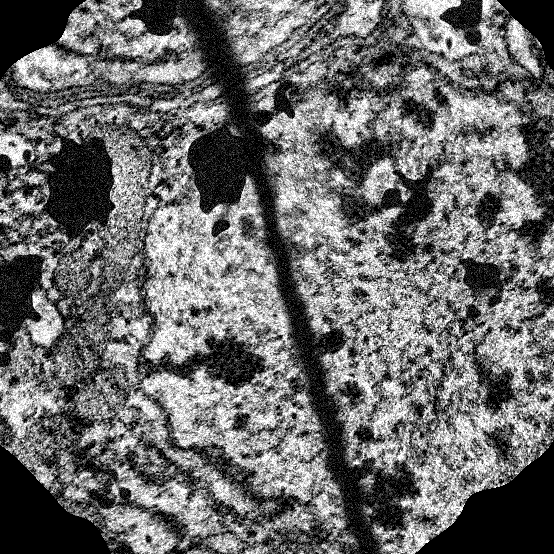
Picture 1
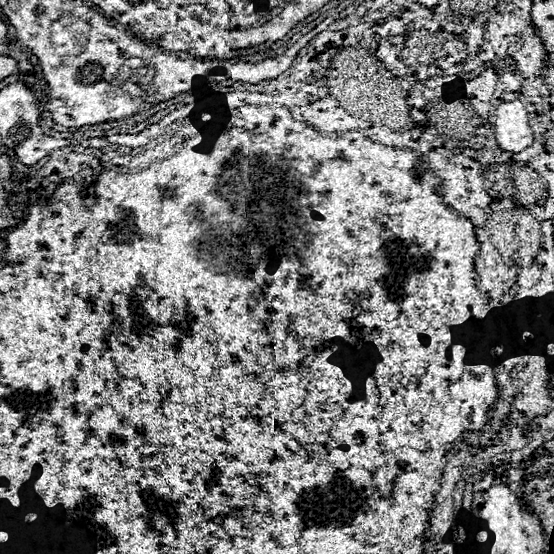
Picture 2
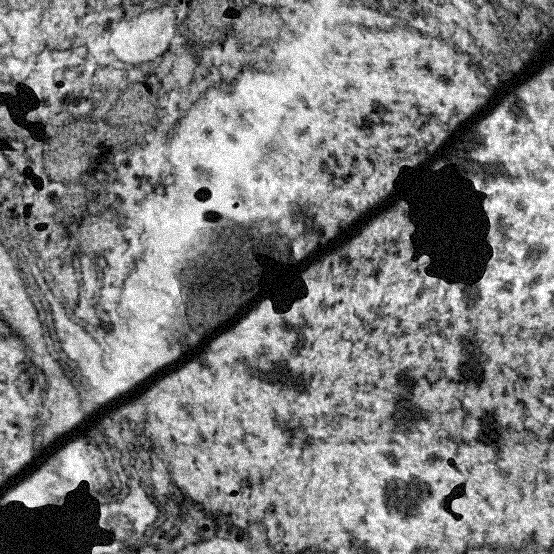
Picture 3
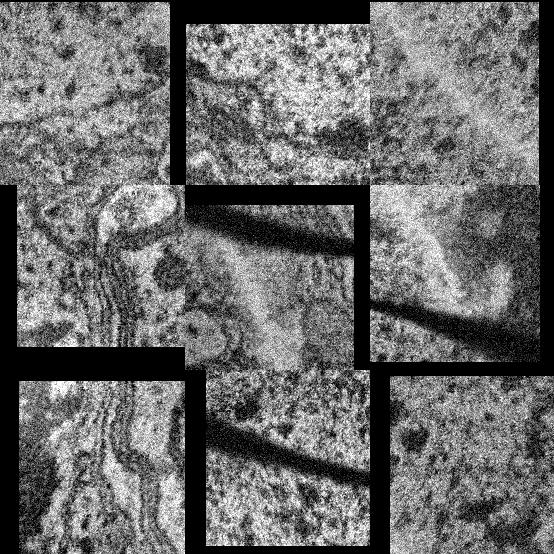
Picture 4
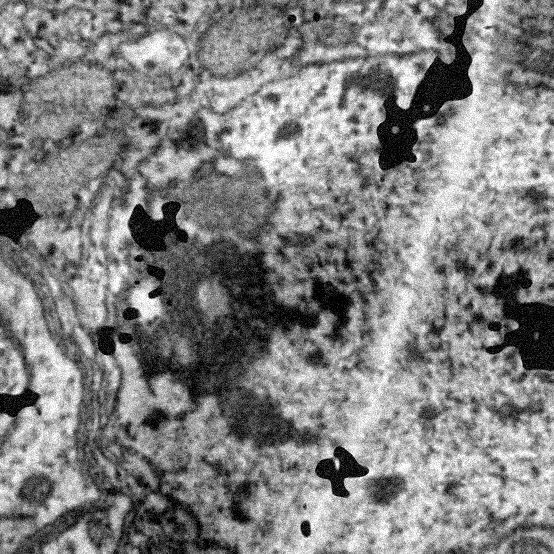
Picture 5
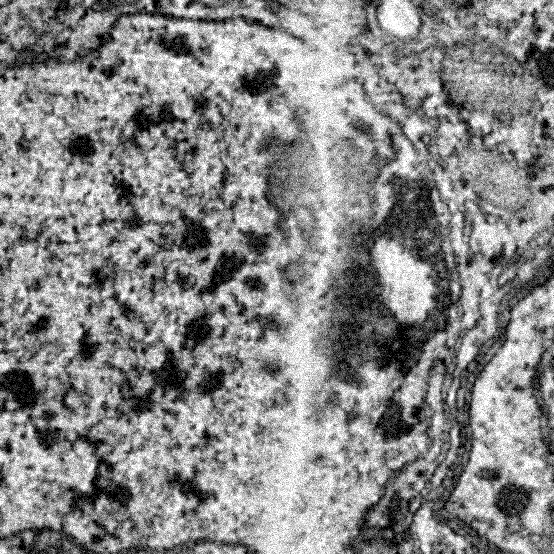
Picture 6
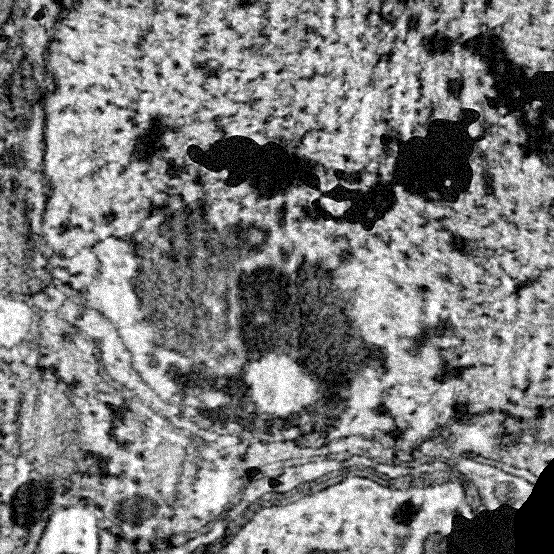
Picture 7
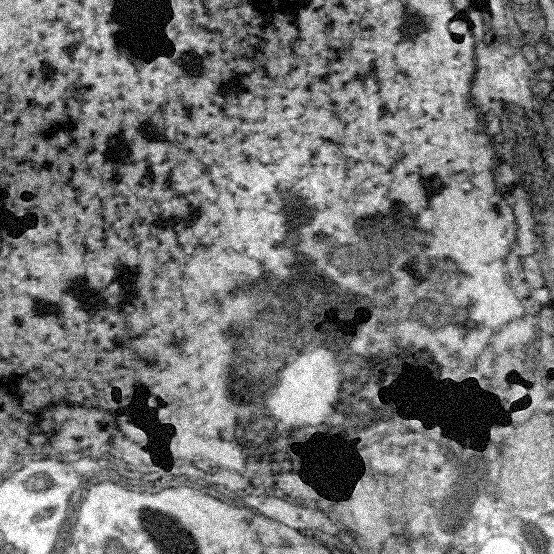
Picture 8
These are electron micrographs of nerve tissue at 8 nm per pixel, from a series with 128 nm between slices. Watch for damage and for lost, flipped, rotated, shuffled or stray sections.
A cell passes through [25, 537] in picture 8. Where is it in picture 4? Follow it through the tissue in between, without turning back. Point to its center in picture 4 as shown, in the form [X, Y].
[148, 200]

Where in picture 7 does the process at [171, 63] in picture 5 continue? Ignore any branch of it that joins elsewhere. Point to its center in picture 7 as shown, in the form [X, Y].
[8, 319]

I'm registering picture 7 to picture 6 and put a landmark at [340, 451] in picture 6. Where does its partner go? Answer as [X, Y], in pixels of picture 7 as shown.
[462, 365]

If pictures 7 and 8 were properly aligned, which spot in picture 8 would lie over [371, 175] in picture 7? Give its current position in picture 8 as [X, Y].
[205, 192]

